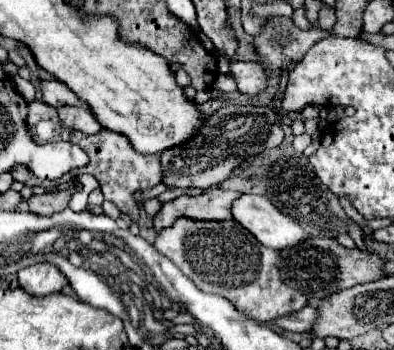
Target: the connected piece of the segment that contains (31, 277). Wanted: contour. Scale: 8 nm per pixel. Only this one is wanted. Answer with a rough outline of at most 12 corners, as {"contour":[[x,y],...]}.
{"contour":[[52,264],[18,272],[18,284],[42,298],[60,292],[68,280]]}

